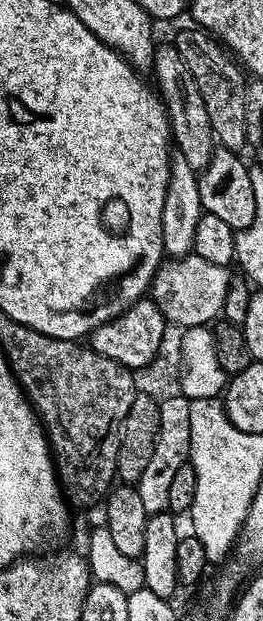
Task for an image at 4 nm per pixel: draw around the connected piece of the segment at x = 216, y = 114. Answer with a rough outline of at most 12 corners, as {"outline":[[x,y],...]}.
{"outline":[[201,28],[173,45],[204,98],[216,143],[246,147],[247,78]]}

